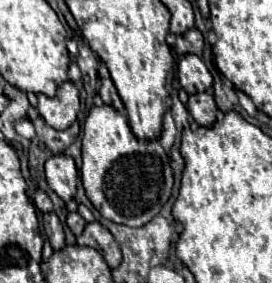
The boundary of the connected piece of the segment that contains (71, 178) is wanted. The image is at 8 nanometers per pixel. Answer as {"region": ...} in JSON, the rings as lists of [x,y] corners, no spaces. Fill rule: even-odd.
{"region":[[[66,155],[50,157],[46,161],[46,181],[62,201],[72,201],[78,185],[78,169],[74,161]]]}

